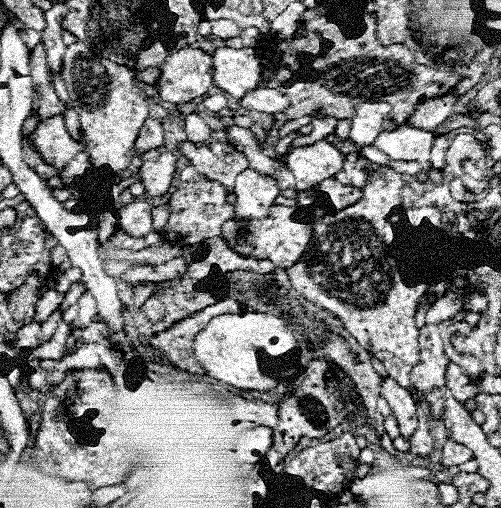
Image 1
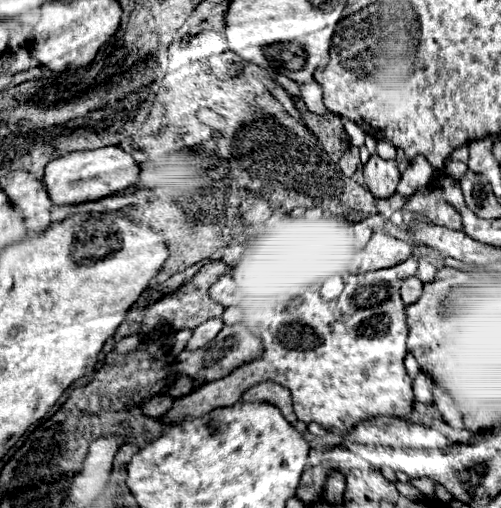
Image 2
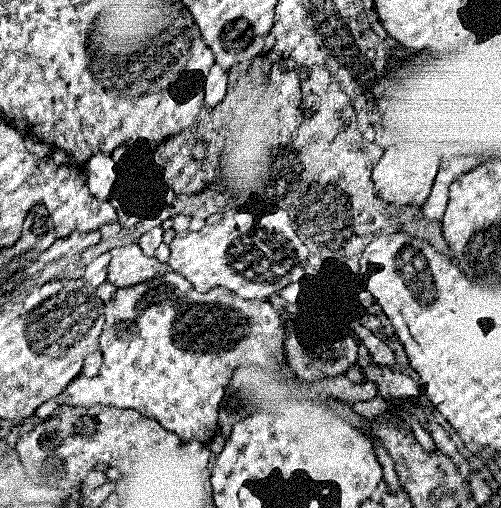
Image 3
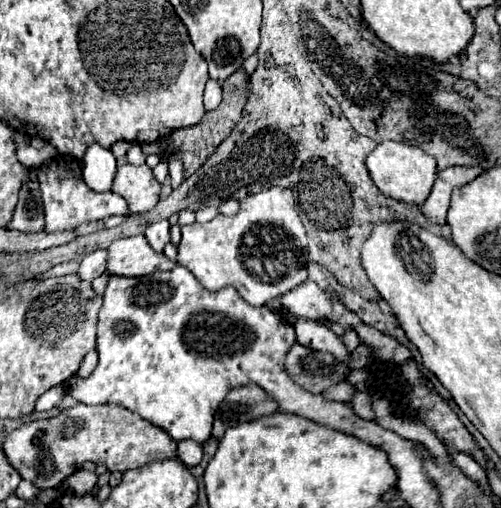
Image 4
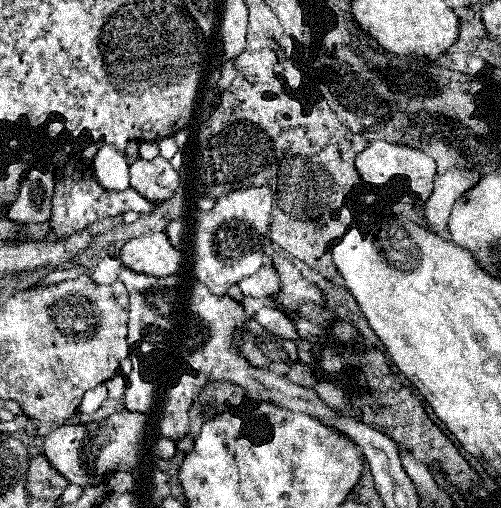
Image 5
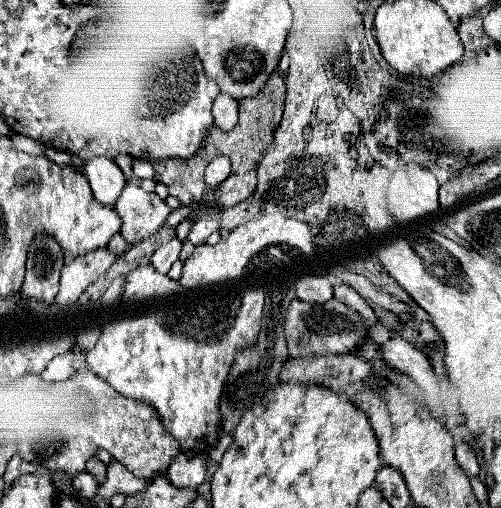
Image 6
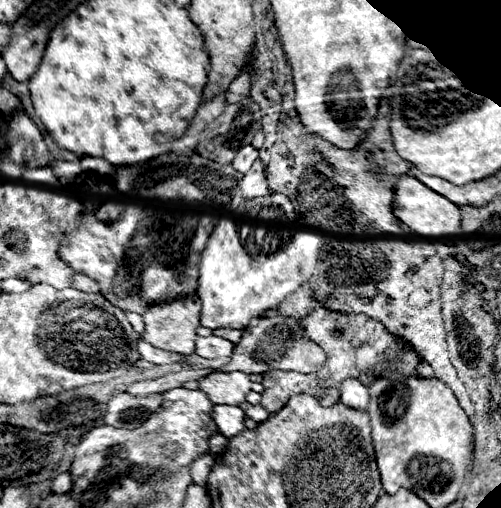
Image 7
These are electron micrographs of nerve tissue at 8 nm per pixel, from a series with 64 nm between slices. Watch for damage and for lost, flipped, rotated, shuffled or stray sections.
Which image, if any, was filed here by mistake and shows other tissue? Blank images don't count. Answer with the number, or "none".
1

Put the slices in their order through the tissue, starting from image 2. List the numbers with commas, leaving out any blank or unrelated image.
2, 5, 4, 3, 6, 7

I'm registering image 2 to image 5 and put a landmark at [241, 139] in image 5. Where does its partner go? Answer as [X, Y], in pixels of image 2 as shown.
[263, 144]

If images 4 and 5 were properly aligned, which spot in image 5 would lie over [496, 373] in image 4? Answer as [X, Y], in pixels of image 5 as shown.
[475, 379]

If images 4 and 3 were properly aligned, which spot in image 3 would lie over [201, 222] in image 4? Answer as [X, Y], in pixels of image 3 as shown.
[190, 231]

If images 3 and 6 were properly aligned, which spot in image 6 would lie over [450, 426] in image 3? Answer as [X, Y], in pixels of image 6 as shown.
[454, 406]

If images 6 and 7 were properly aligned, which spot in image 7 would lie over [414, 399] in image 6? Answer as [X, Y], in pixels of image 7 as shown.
[240, 39]

